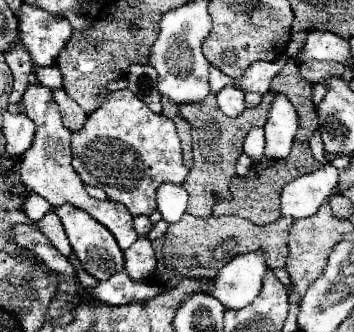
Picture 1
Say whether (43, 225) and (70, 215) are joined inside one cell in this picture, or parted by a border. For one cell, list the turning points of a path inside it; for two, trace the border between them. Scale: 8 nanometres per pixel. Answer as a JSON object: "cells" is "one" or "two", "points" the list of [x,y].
{"cells":"two","points":[[54,208],[56,214],[60,217],[60,220],[64,225],[66,234],[68,235],[68,240],[70,241],[73,251]]}

